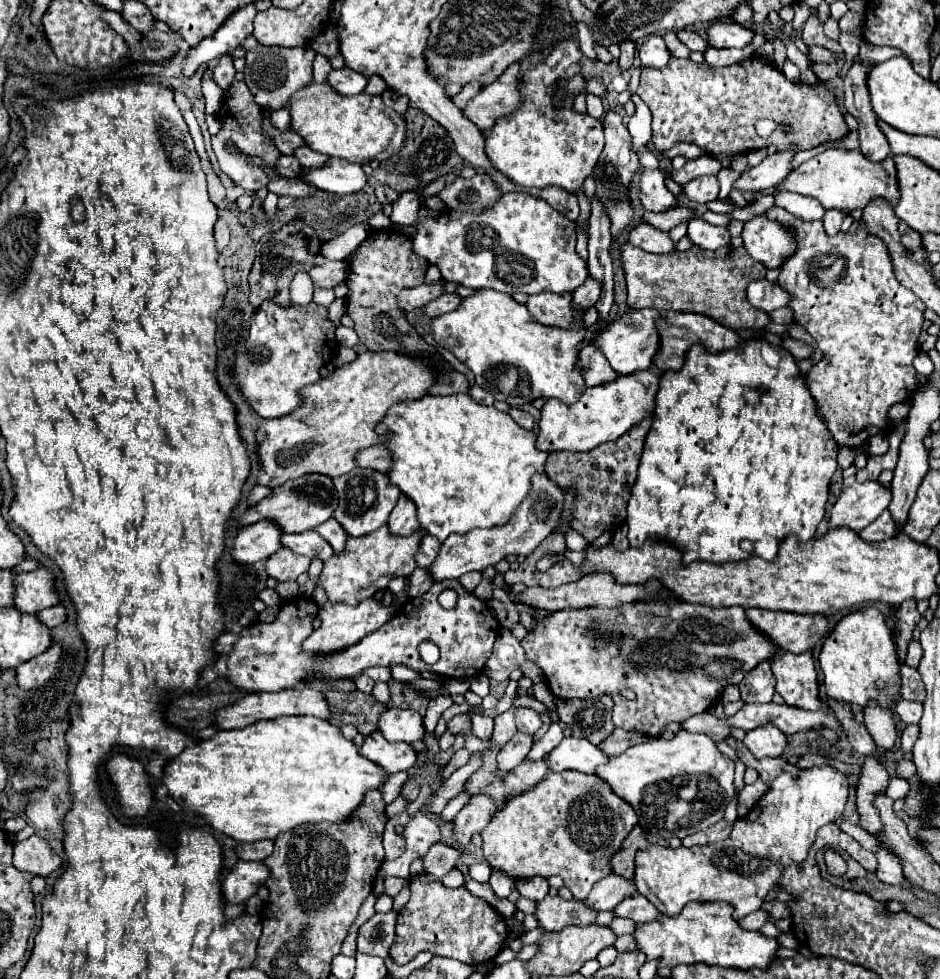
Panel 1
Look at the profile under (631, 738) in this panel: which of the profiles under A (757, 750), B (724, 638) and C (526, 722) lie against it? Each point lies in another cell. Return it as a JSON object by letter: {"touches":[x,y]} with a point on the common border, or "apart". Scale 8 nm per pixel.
{"A":"apart","B":{"touches":[633,729]},"C":"apart"}

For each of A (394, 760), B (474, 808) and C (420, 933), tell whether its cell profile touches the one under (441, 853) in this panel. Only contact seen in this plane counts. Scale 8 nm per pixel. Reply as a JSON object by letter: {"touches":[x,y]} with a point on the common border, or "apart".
{"A":"apart","B":{"touches":[459,848]},"C":{"touches":[432,875]}}

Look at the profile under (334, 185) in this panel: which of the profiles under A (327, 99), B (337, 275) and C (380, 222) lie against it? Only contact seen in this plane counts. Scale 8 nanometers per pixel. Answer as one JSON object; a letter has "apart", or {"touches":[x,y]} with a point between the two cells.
{"A":{"touches":[347,160]},"B":"apart","C":"apart"}

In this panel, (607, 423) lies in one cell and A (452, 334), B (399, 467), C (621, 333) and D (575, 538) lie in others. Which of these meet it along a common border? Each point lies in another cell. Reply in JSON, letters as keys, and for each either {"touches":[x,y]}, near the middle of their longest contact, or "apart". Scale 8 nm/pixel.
{"A":{"touches":[564,402]},"B":{"touches":[537,441]},"C":{"touches":[636,372]},"D":"apart"}

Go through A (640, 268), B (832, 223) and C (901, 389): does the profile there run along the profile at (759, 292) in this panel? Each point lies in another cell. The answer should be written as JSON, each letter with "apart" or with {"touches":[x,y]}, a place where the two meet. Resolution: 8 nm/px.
{"A":{"touches":[749,300]},"B":"apart","C":{"touches":[785,290]}}

